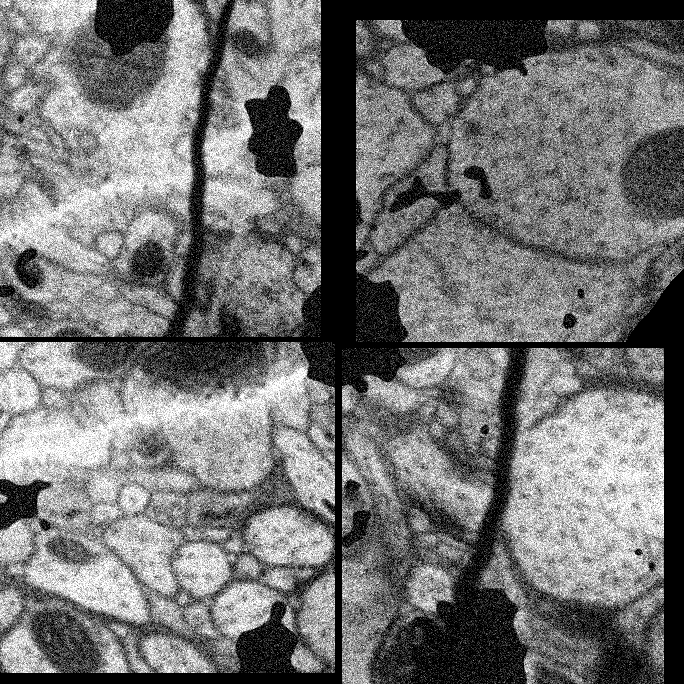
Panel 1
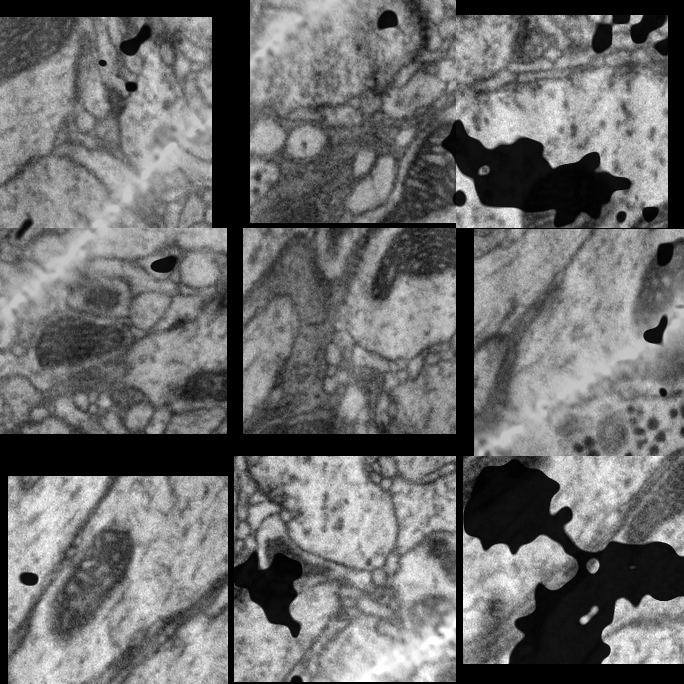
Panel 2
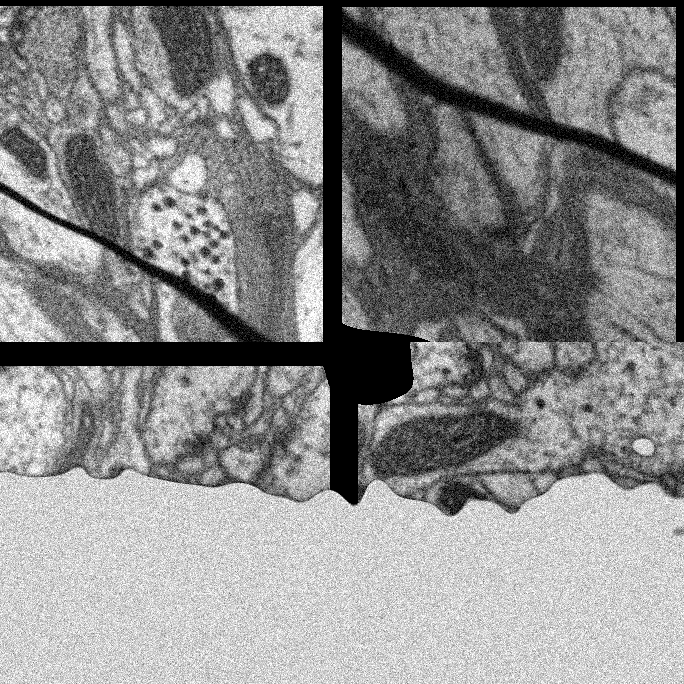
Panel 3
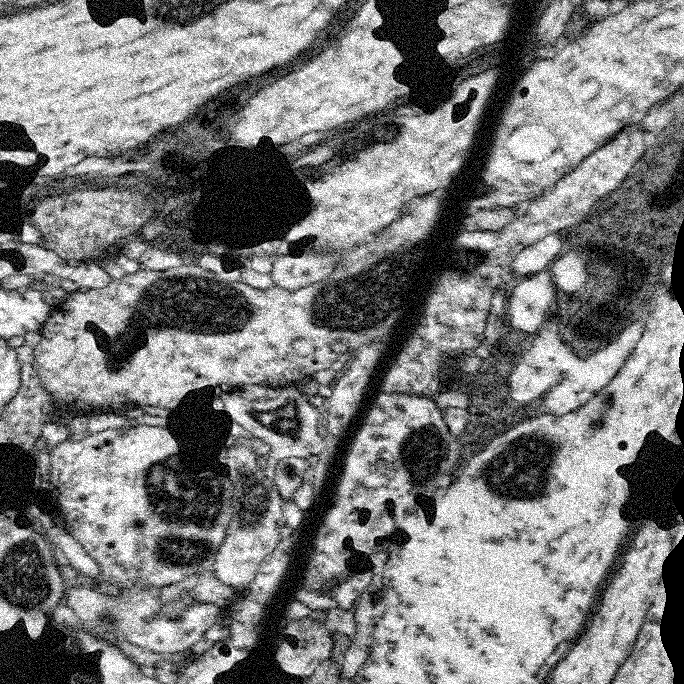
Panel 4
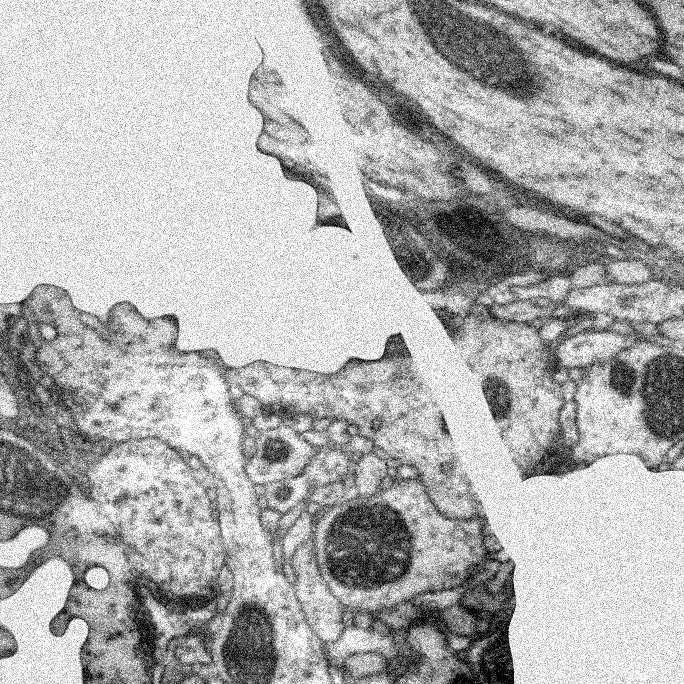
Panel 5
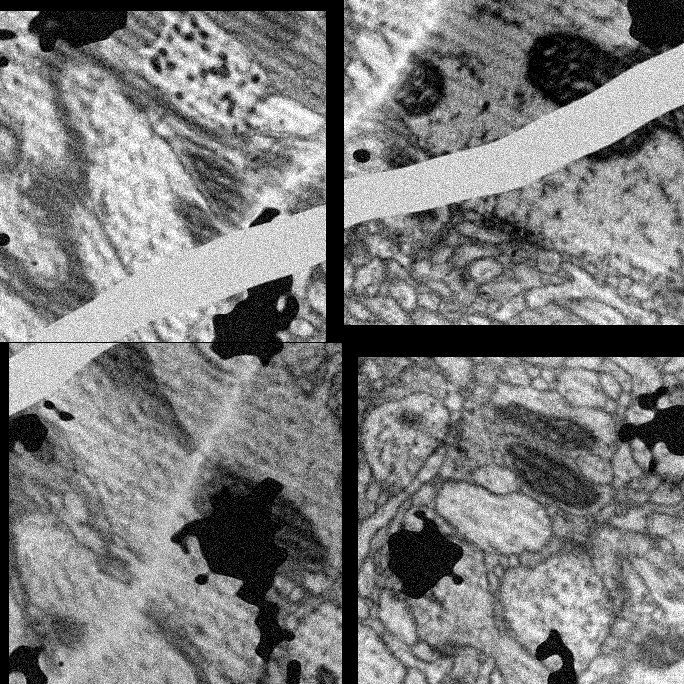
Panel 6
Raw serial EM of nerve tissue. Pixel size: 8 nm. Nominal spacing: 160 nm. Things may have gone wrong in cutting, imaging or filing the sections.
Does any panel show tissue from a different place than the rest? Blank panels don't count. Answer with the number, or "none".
1

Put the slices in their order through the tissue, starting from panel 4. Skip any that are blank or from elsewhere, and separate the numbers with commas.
4, 5, 2, 6, 3

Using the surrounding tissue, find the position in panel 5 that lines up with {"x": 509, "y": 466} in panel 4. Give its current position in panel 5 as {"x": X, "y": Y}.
{"x": 24, "y": 482}

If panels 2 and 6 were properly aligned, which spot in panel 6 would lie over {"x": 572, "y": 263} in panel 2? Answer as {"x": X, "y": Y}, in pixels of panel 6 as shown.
{"x": 89, "y": 197}

